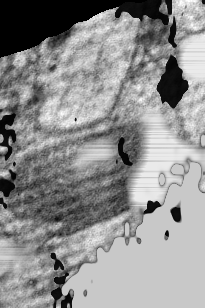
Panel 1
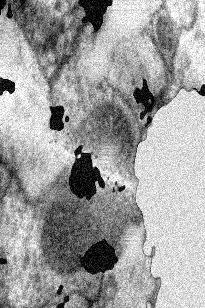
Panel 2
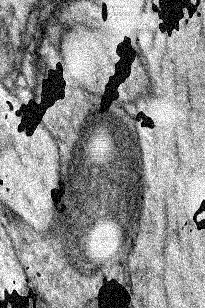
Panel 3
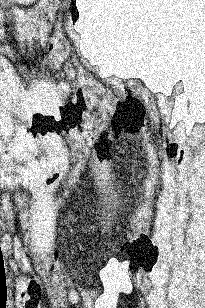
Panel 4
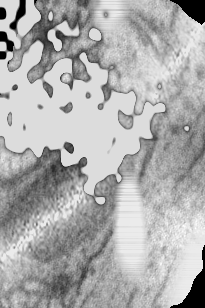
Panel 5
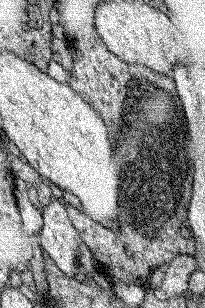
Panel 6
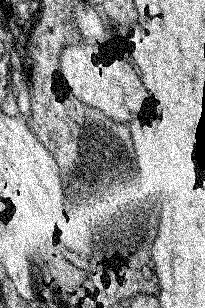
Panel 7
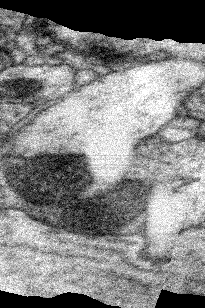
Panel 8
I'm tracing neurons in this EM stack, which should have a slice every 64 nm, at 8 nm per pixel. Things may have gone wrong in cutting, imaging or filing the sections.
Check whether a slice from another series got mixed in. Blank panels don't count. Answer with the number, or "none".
none

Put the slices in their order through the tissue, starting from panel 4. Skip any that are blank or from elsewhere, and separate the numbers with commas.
4, 5, 1, 2, 3, 6, 7, 8

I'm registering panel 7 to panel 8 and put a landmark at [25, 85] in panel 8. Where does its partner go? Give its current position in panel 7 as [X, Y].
[33, 264]

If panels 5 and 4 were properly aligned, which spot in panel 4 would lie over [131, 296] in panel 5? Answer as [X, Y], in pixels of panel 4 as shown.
[201, 259]

